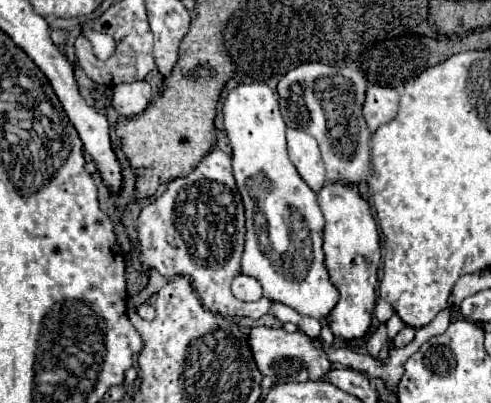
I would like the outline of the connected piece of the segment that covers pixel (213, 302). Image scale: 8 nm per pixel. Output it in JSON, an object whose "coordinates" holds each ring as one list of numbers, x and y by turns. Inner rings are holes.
{"coordinates":[[213,147,187,177,169,181,165,193,157,197,155,203,143,207,137,219,137,233,145,265,165,277,187,273,209,311,253,319,269,313,269,299,259,299,255,313,253,303,243,303,231,293,231,281,239,273,245,219,229,153]]}

